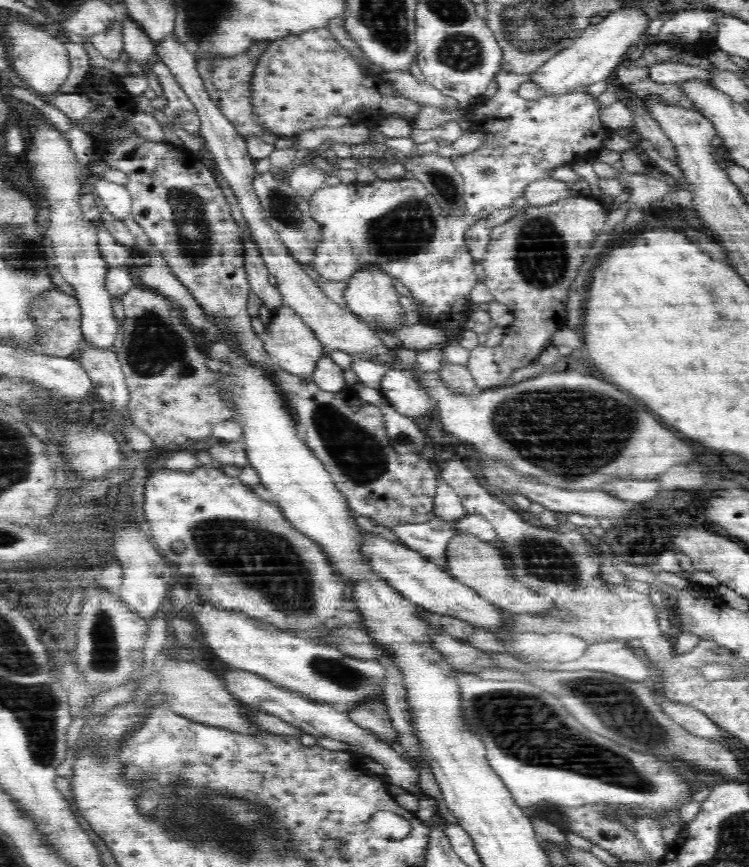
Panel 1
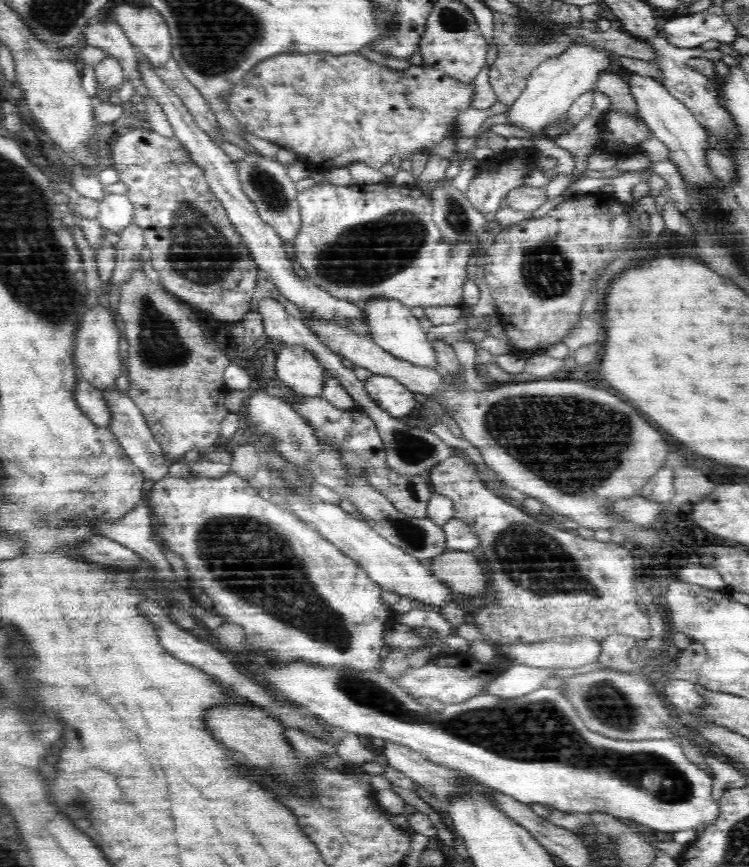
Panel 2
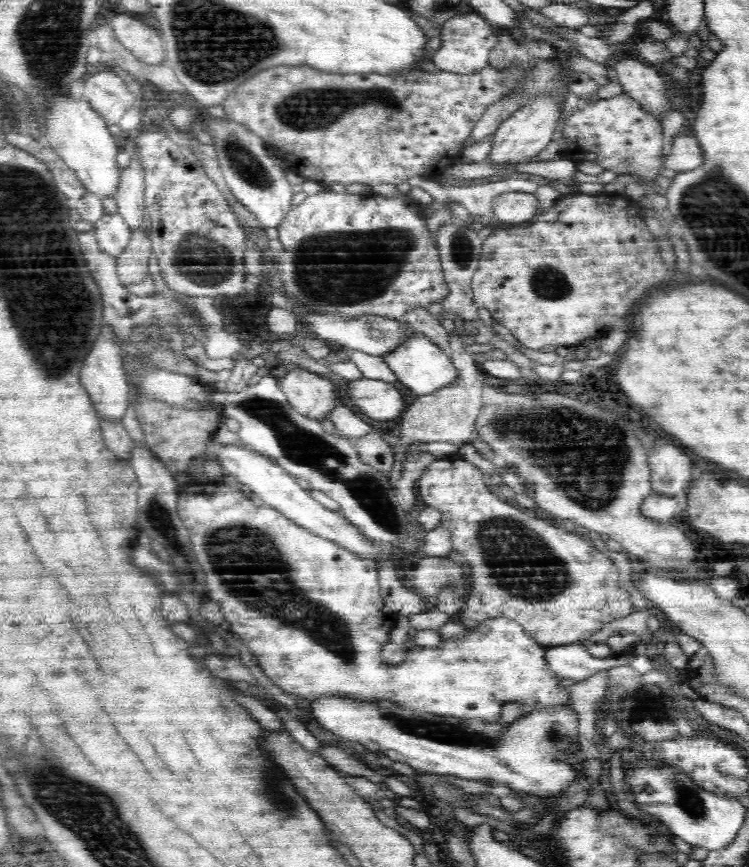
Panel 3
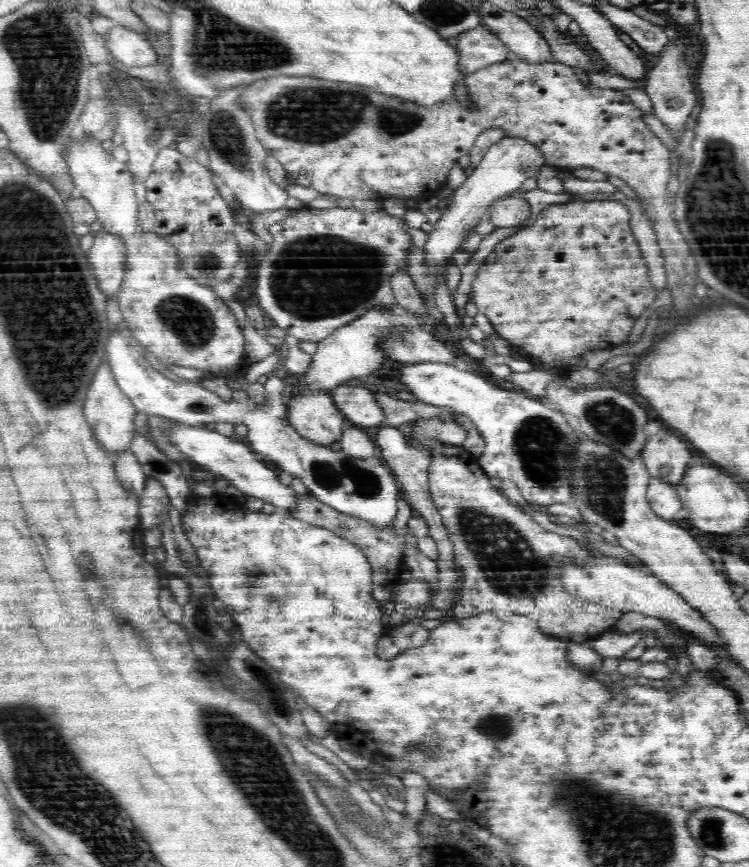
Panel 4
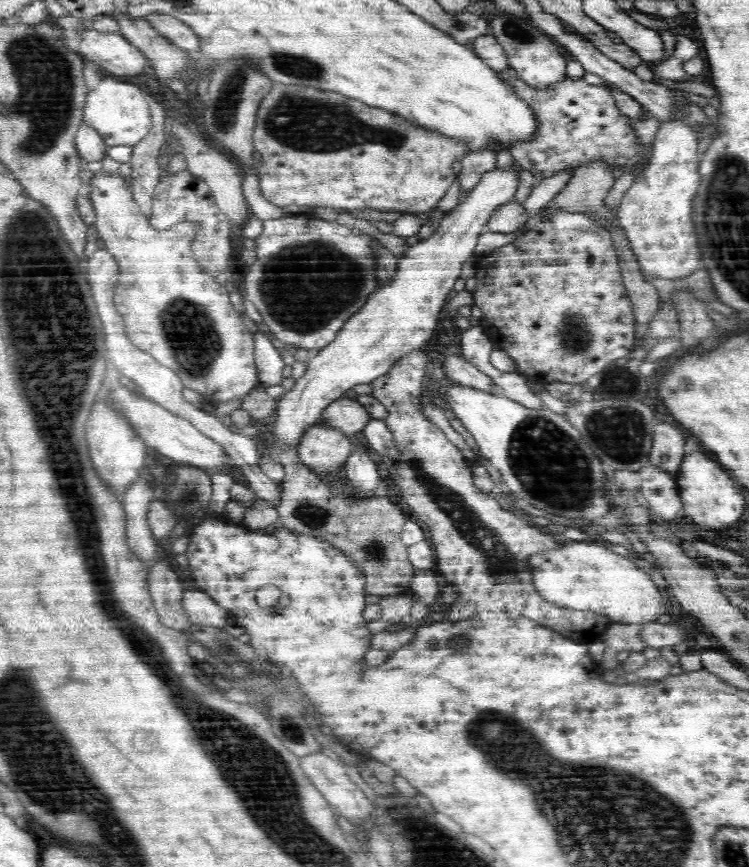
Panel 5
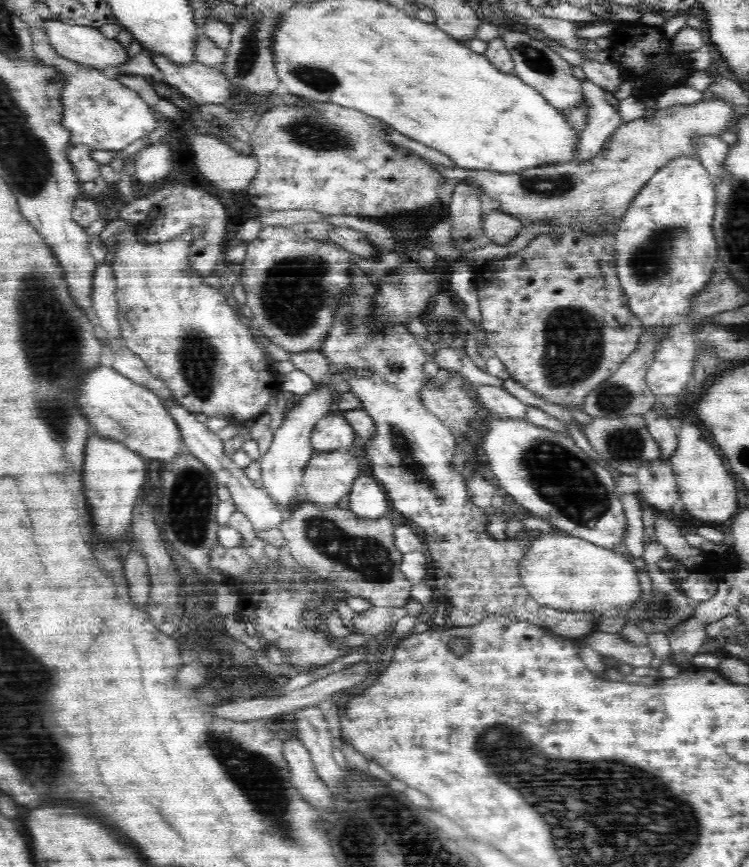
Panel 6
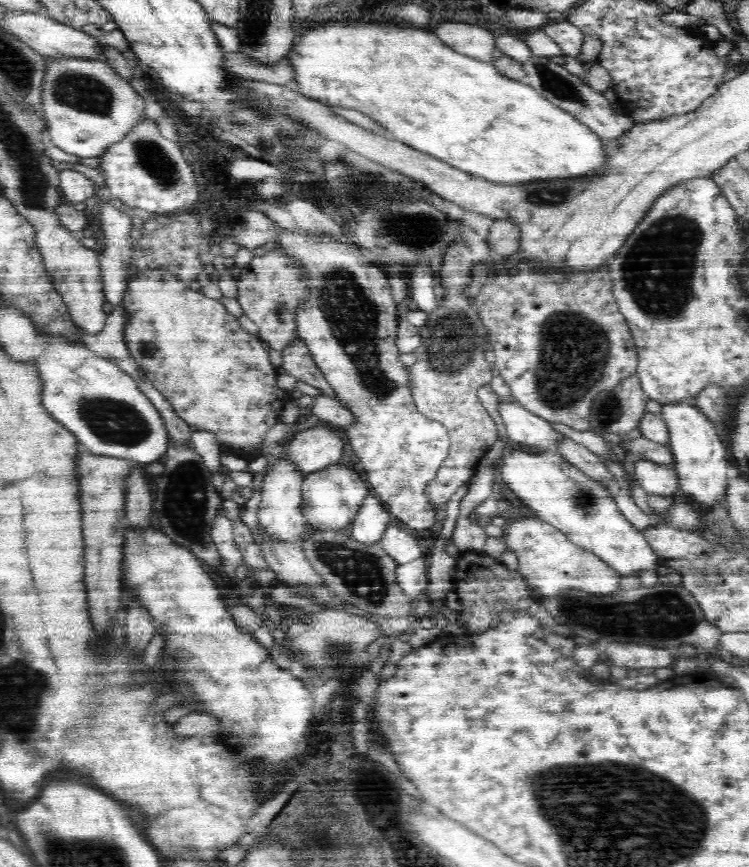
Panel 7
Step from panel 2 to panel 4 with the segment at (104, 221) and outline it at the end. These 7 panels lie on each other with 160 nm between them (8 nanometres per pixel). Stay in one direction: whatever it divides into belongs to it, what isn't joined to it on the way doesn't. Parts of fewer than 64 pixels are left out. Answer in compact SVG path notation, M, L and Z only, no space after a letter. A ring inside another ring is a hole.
M103 228L95 235L93 246L88 252L89 261L96 269L101 290L111 297L121 289L124 281L128 245L126 239Z

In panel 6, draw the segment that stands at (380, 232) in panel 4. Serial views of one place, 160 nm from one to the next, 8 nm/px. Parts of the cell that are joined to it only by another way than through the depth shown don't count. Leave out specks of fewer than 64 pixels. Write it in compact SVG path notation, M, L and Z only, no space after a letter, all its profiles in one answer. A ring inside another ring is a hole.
M262 226L255 240L246 242L248 253L242 263L242 273L239 284L246 291L246 305L253 312L255 327L264 332L271 343L276 344L290 353L319 349L324 346L336 325L337 314L358 295L354 287L354 252L345 244L331 238L318 240L309 238L309 234L294 232L284 226Z

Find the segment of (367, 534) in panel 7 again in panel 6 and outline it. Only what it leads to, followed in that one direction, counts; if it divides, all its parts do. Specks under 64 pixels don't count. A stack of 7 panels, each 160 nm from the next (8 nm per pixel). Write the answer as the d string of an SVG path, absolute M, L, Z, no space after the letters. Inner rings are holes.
M358 470L349 491L349 507L364 518L382 516L388 508L386 490L374 476Z

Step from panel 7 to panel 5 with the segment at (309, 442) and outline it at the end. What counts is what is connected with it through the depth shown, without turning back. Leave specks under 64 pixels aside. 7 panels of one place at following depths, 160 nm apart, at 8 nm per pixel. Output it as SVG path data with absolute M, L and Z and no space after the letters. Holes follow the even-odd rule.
M345 393L334 398L323 410L322 415L334 426L340 426L348 435L362 431L370 421L374 420L353 393Z

